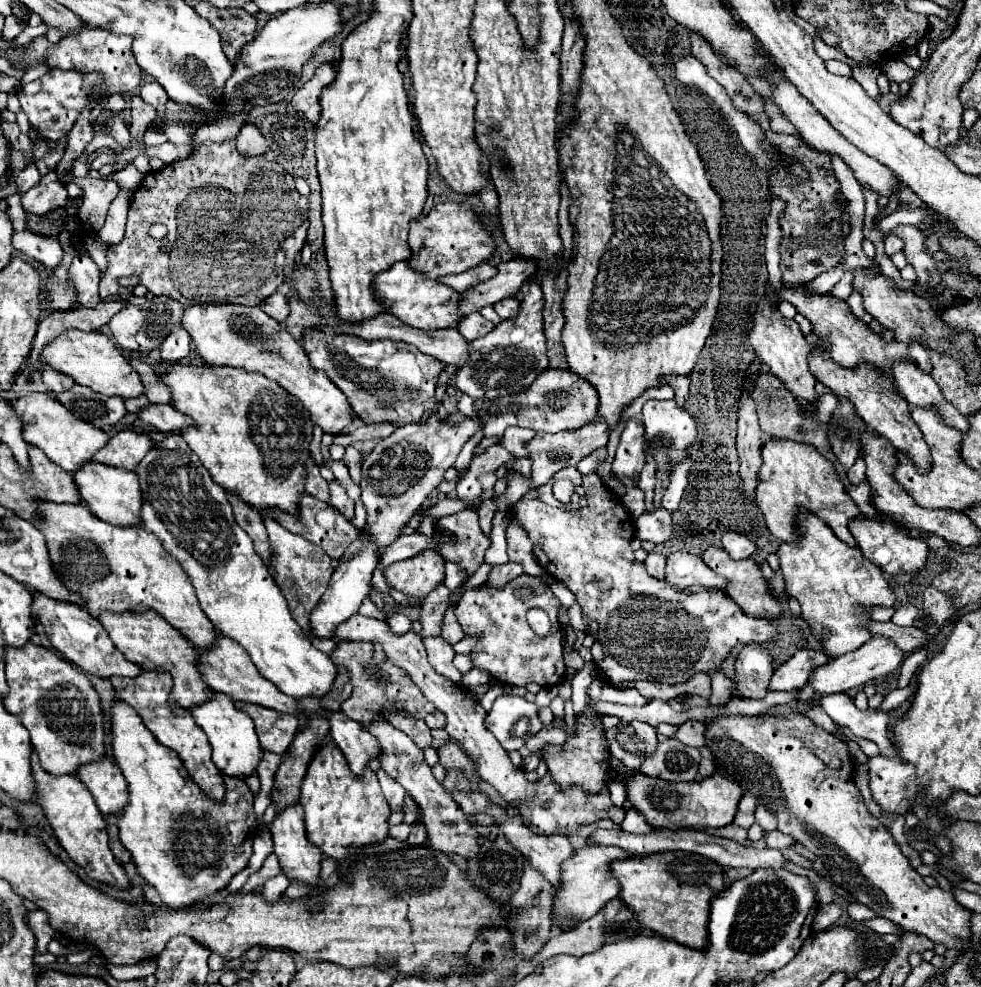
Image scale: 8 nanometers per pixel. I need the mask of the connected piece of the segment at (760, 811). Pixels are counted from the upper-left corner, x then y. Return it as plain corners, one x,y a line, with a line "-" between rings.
757,807
757,811
755,811
755,819
757,819
757,823
765,829
765,831
773,831
773,829
777,829
777,819
775,819
775,815
773,813
769,813
765,807

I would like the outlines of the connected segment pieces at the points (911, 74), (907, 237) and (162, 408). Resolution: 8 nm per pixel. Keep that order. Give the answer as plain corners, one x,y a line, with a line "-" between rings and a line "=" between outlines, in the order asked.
889,59
881,69
882,73
887,73
888,79
893,81
908,81
913,84
917,75
916,71
911,69
900,59
=
897,225
890,233
895,234
905,241
905,255
907,255
907,261
915,267
915,273
919,277
919,283
925,283
929,281
929,275
933,271
937,271
935,267
935,259
931,257
929,251
925,251
923,247
923,241
925,237
921,235
921,231
915,229
915,225
=
149,405
139,413
139,417
161,433
181,433
189,429
189,425
193,425
193,421
187,415
179,413
171,405

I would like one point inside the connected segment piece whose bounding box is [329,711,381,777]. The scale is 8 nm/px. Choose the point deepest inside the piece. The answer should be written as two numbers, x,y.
357,745

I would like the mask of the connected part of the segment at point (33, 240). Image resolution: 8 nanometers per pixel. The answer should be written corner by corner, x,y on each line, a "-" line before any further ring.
21,231
13,235
13,247
25,253
29,259
45,265
47,269
55,269
63,259
63,249
57,239
33,235
29,231

